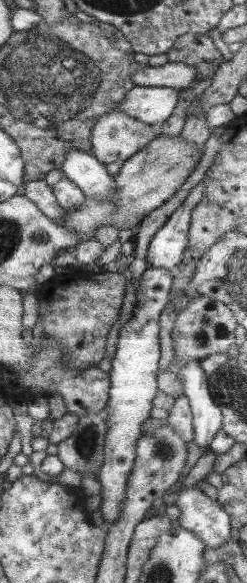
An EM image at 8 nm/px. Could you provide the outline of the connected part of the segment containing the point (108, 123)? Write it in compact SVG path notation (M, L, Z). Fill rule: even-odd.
M118 108L102 114L93 126L90 143L92 154L100 163L127 161L154 140L151 125L128 117Z

